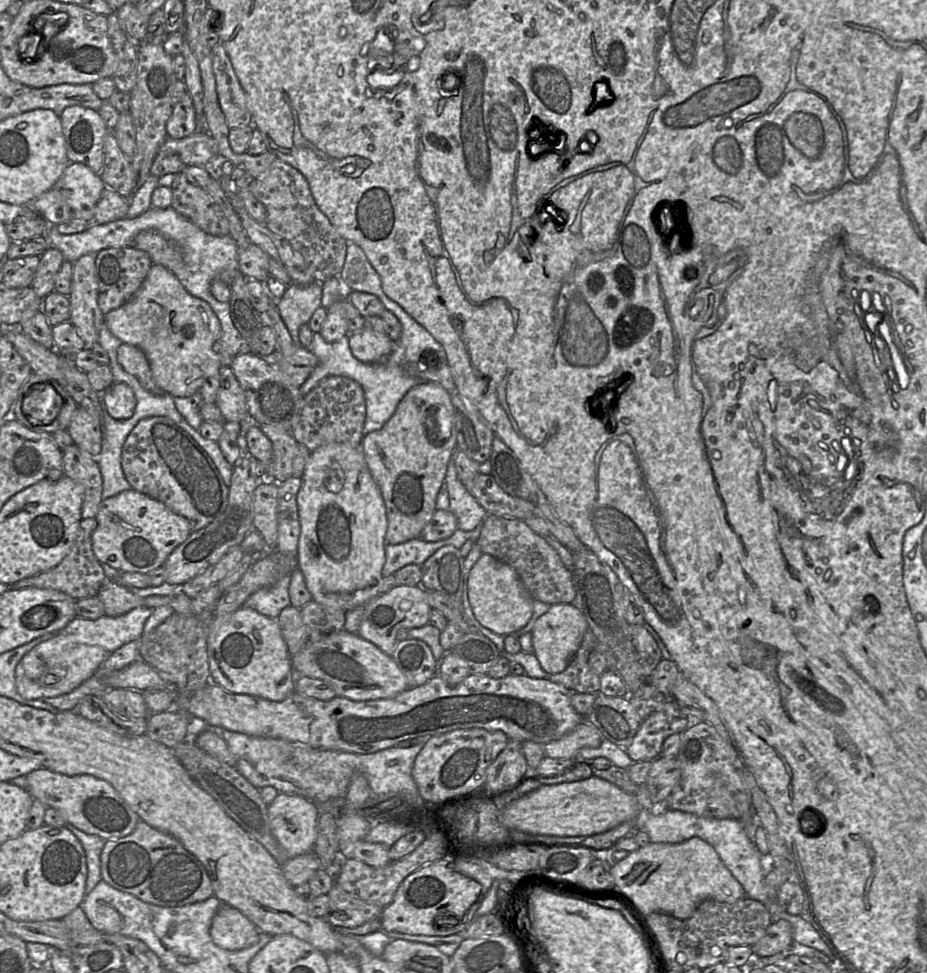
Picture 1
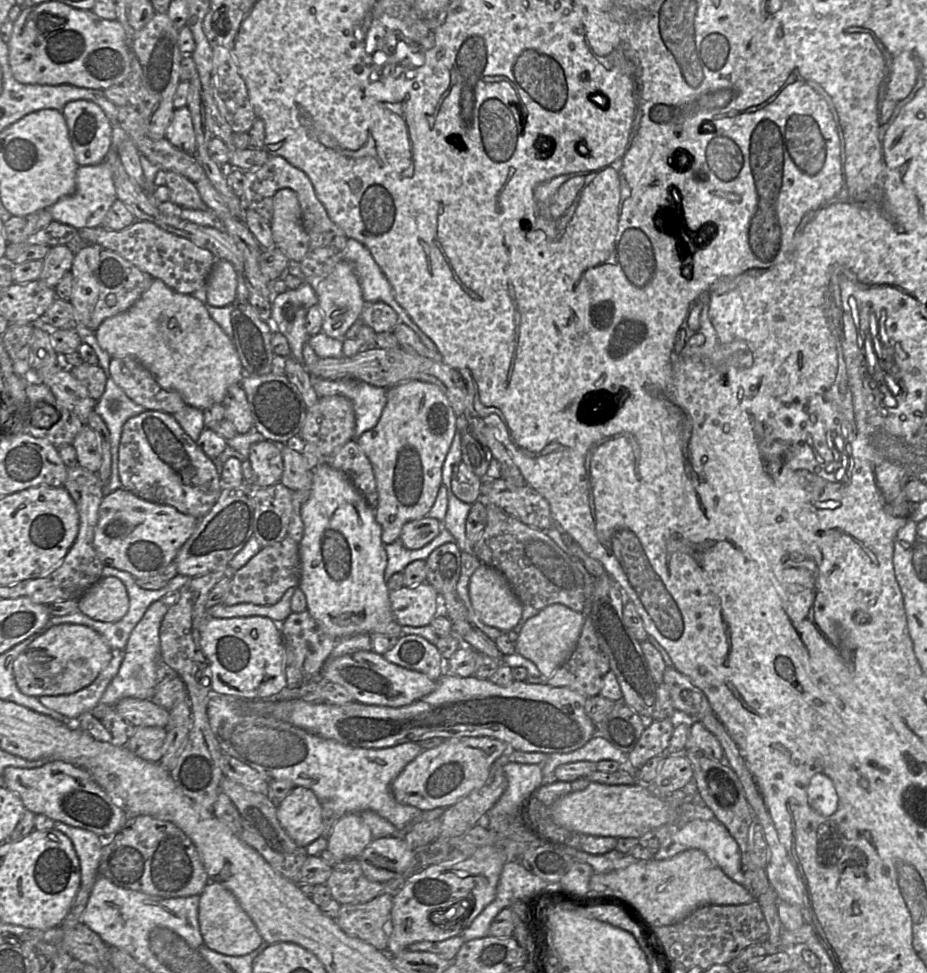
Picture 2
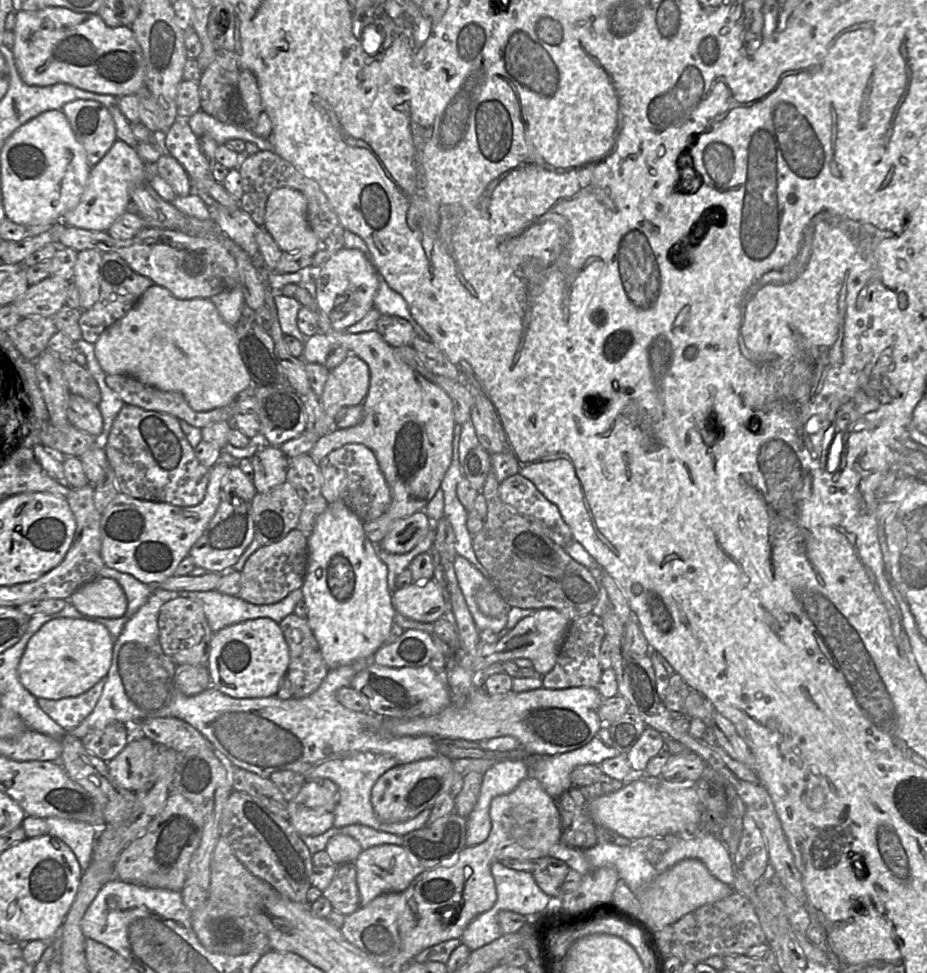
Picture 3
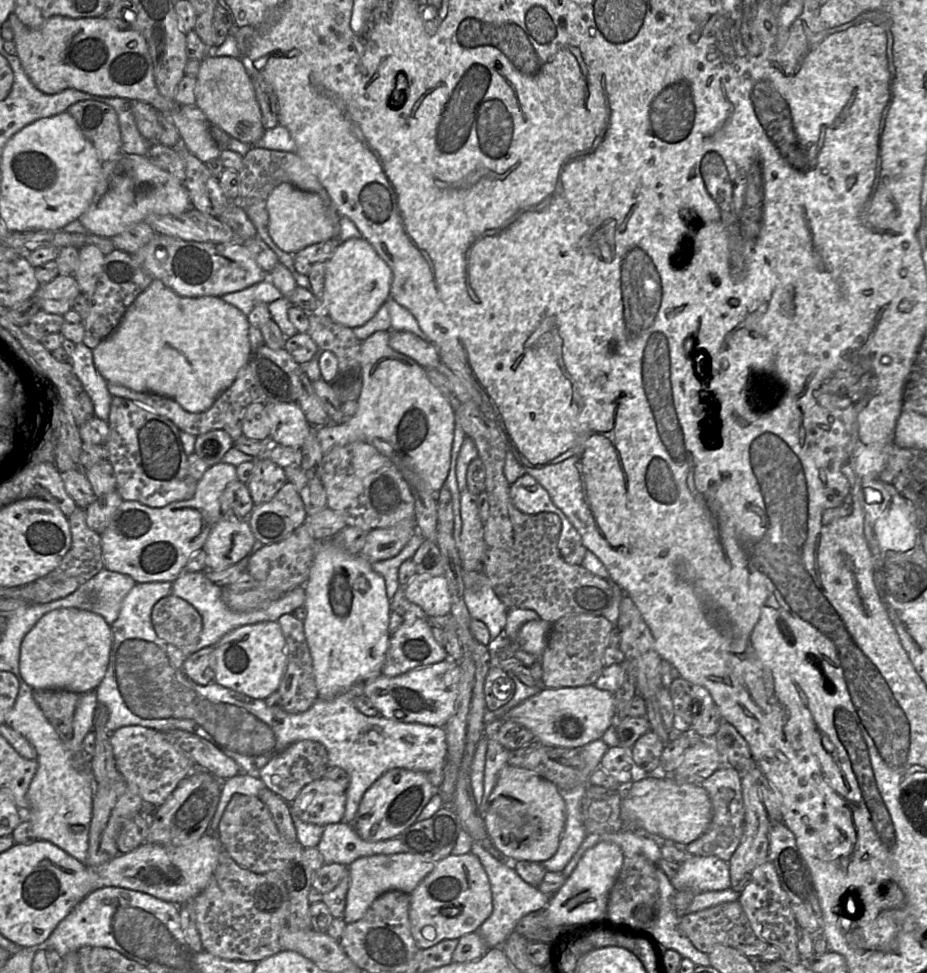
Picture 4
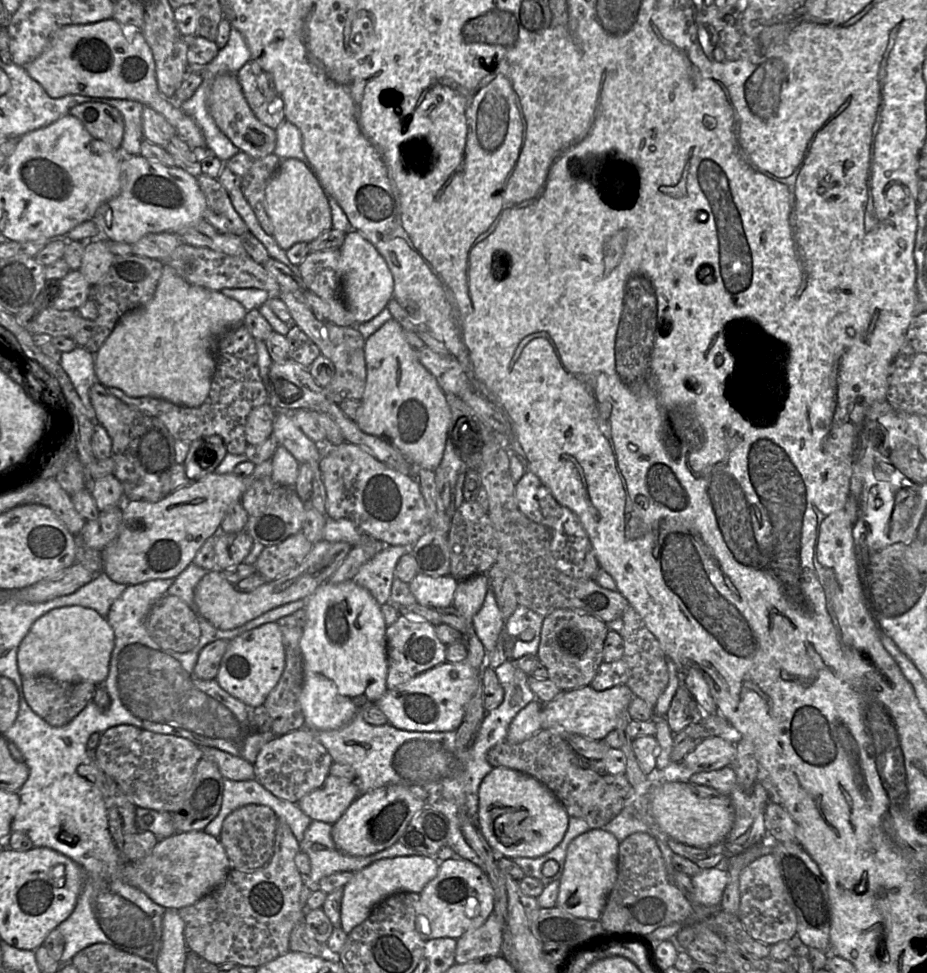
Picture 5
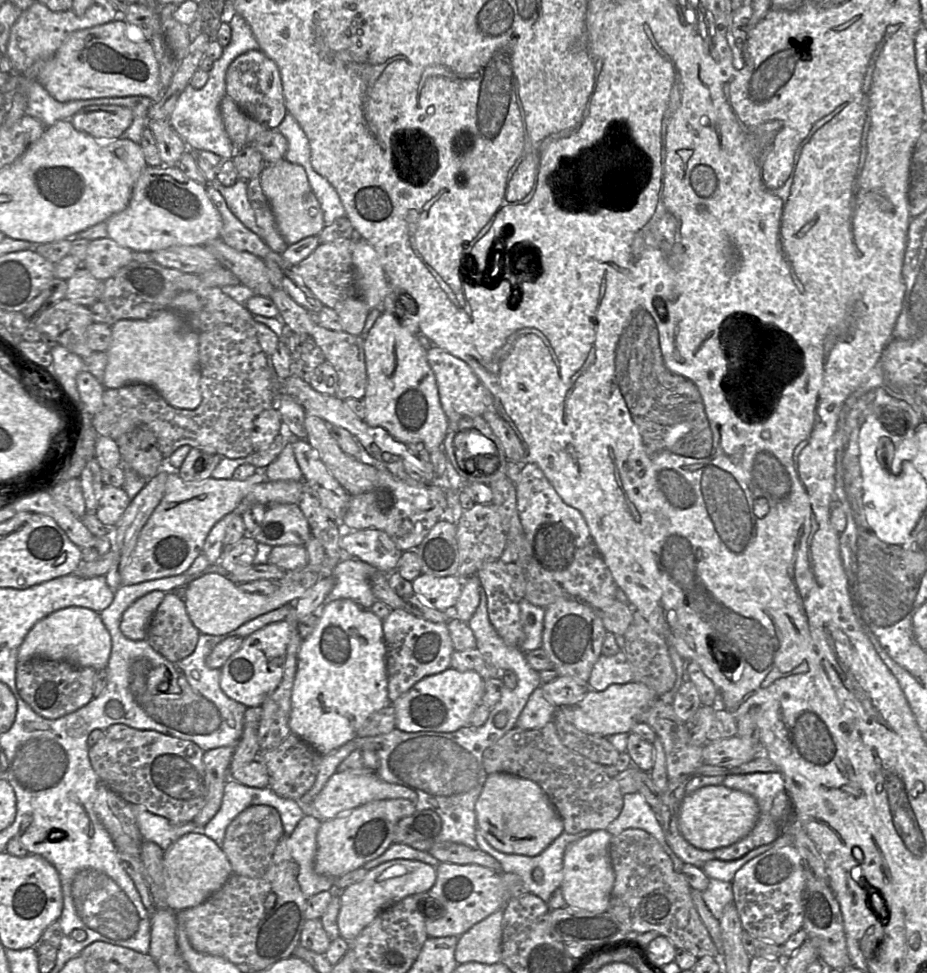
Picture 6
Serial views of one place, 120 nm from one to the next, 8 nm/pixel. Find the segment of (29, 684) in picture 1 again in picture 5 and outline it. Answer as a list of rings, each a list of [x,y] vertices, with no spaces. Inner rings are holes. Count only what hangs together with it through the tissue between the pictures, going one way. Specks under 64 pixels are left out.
[[[82,606],[55,608],[31,626],[17,652],[22,677],[45,675],[64,682],[102,684],[108,676],[114,633],[106,618]]]

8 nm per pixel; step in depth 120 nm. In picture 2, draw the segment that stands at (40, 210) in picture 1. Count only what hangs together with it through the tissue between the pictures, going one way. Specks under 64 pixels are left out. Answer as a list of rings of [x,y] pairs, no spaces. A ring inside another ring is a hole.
[[[103,161],[98,165],[79,166],[76,171],[76,188],[73,194],[59,199],[48,211],[54,221],[82,230],[101,226],[108,210],[117,199],[112,171]]]

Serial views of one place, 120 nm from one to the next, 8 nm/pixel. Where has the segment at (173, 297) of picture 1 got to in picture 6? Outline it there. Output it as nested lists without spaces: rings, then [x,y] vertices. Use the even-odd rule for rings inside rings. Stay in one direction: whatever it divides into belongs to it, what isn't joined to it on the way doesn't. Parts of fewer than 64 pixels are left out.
[[[172,309],[161,310],[144,320],[120,320],[112,326],[112,340],[106,351],[107,365],[102,385],[117,389],[130,384],[145,384],[154,388],[172,407],[196,409],[201,401],[199,339],[182,315]]]

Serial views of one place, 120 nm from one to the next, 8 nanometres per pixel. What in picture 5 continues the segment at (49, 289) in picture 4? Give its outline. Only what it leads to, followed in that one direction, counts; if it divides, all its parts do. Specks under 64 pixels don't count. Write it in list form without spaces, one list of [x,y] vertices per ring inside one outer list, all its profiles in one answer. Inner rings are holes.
[[[79,270],[70,272],[60,280],[59,294],[53,307],[58,310],[77,310],[90,296],[92,285]]]

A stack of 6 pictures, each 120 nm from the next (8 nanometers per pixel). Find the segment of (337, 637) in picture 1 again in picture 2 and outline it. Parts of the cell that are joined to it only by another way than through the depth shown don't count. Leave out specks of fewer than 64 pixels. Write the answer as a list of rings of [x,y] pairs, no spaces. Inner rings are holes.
[[[358,651],[328,660],[320,675],[325,680],[346,688],[354,701],[367,705],[402,707],[430,694],[437,688],[437,682],[429,679],[425,674],[391,663],[374,651]]]

